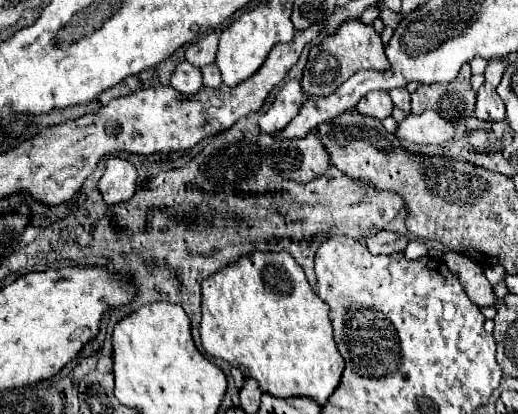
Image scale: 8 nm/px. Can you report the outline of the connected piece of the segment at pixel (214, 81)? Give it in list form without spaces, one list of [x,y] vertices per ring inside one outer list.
[[[215,63],[203,67],[201,73],[203,73],[203,85],[205,87],[213,87],[215,89],[215,87],[221,85],[221,73],[219,73],[219,67]]]

